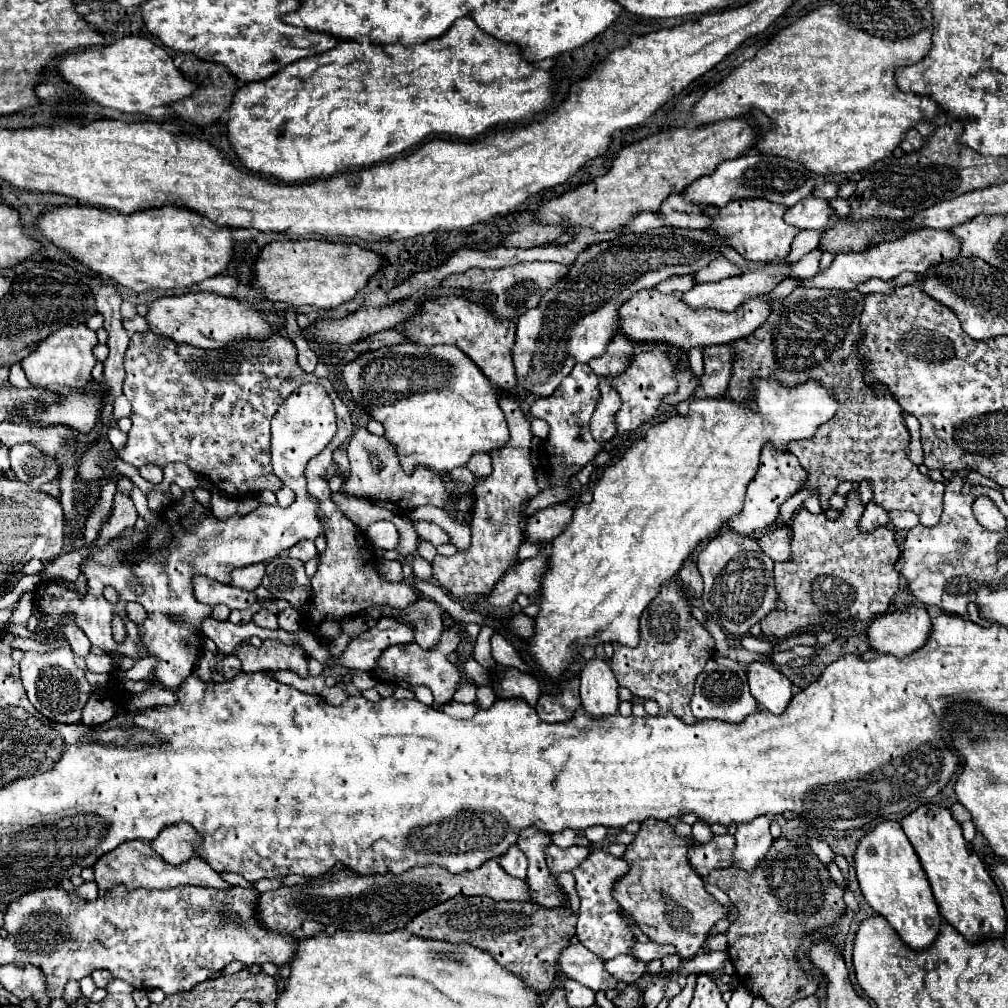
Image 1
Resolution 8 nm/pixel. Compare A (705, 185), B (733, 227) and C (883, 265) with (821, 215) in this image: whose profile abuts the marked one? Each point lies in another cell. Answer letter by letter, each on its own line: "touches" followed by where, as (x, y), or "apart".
A: touches (799, 201)
B: touches (788, 223)
C: apart

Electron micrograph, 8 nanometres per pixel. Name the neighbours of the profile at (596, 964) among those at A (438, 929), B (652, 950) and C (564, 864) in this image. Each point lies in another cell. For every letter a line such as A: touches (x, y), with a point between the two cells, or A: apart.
A: touches (559, 955)
B: apart
C: apart

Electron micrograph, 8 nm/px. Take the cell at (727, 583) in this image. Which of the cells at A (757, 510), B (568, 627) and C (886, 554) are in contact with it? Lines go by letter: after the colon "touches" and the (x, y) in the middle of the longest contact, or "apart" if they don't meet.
A: touches (740, 533)
B: touches (716, 534)
C: touches (773, 580)

